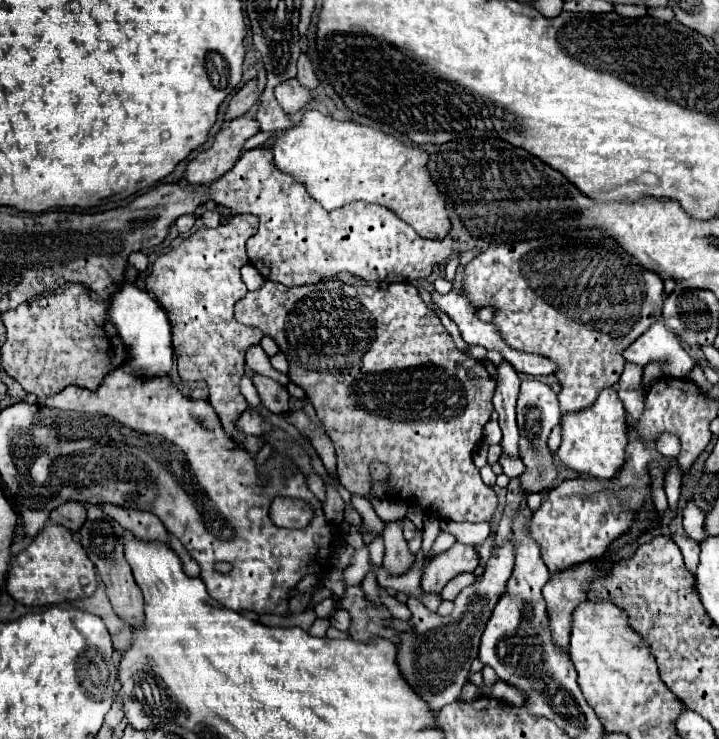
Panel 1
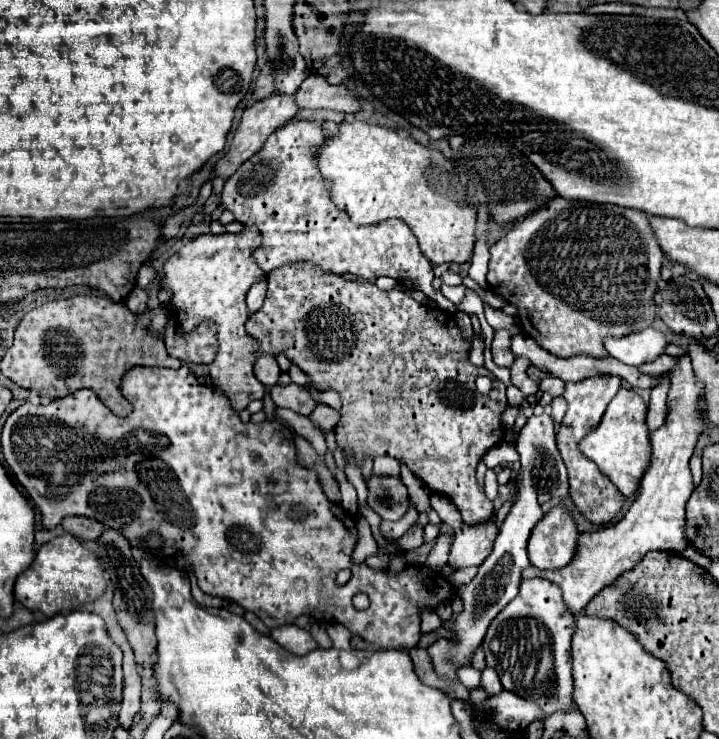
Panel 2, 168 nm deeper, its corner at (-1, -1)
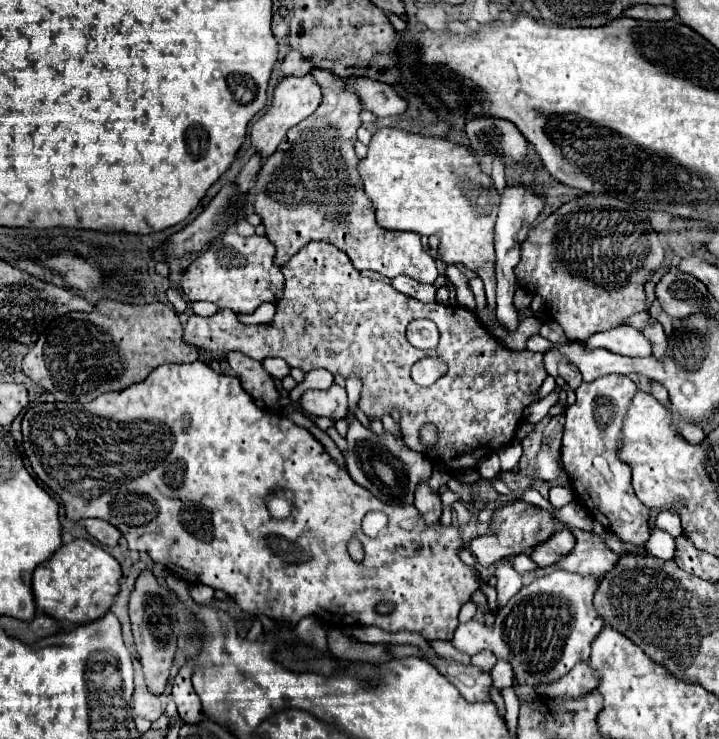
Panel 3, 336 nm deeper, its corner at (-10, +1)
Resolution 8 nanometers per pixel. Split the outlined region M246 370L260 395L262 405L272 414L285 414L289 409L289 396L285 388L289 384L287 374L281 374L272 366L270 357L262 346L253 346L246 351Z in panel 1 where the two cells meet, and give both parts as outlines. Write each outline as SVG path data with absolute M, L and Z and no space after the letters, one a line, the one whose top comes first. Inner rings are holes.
M253 346L246 351L245 355L246 370L250 374L258 374L267 378L272 378L272 380L277 380L283 386L289 384L289 377L287 374L281 374L278 370L272 366L270 362L270 357L266 355L262 346Z
M250 374L250 377L258 390L262 405L268 408L272 414L285 414L289 409L289 400L291 399L285 386L277 380L262 375Z

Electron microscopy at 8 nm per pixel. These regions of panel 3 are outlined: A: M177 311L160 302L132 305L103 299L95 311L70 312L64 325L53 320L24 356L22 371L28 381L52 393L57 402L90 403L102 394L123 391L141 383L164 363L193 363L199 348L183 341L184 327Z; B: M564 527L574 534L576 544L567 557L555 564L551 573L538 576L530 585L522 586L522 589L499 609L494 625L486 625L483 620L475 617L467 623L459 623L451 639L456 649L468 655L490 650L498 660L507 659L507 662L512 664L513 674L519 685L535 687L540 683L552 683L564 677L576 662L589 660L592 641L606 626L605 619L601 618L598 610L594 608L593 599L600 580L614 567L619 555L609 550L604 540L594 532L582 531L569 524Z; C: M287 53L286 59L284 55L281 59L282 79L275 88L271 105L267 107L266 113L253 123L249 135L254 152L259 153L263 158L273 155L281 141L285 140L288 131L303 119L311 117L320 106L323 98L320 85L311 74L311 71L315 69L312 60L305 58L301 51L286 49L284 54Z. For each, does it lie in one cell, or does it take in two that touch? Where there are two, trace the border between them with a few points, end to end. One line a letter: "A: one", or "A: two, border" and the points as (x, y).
A: one
B: two, border (554, 567), (581, 574), (590, 574), (599, 580)
C: two, border (310, 74), (303, 74), (301, 76), (290, 74), (282, 77)

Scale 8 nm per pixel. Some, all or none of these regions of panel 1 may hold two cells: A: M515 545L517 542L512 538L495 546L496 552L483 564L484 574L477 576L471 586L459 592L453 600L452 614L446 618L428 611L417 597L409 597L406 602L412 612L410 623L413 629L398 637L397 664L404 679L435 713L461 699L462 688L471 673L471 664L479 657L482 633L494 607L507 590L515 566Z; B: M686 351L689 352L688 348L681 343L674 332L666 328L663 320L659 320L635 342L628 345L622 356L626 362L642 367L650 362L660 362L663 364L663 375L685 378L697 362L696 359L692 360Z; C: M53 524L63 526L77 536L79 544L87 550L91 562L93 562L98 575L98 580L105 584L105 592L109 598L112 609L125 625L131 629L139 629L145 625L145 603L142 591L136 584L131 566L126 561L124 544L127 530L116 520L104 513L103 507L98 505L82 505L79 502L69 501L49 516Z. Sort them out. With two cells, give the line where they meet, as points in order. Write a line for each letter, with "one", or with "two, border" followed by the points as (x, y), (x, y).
A: one
B: one
C: two, border (85, 505), (86, 518), (76, 534)

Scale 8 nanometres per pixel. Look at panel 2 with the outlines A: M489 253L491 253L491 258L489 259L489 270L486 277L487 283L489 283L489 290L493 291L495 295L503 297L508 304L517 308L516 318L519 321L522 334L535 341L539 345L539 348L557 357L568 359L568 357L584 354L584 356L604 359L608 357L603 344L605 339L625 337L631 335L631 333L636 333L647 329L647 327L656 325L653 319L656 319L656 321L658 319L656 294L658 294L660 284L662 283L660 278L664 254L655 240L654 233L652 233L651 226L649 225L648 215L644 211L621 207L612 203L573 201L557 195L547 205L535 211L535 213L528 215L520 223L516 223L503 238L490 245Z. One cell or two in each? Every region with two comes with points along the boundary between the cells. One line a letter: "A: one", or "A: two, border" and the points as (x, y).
A: one

